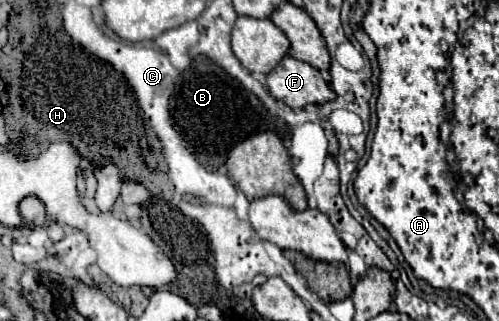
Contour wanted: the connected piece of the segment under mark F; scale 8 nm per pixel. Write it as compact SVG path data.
M285 57L267 75L267 89L275 99L287 103L293 109L307 107L307 103L321 105L337 97L331 85L323 81L319 69L295 57Z

